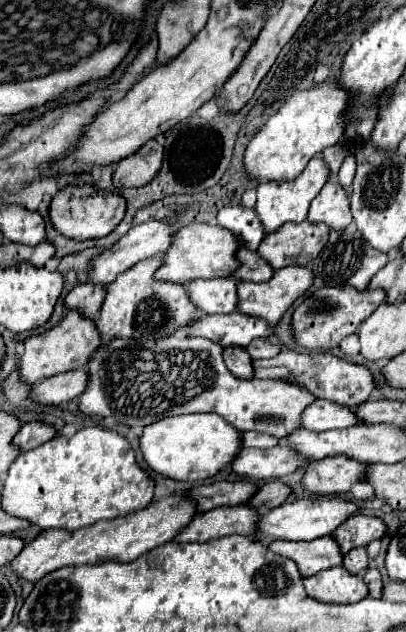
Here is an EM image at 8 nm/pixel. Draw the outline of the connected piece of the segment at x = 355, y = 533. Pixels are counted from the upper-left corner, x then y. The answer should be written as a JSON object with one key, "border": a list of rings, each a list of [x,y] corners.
{"border":[[[353,514],[331,536],[339,542],[341,554],[347,554],[355,546],[367,546],[371,540],[379,540],[385,534],[385,524],[377,516]]]}

